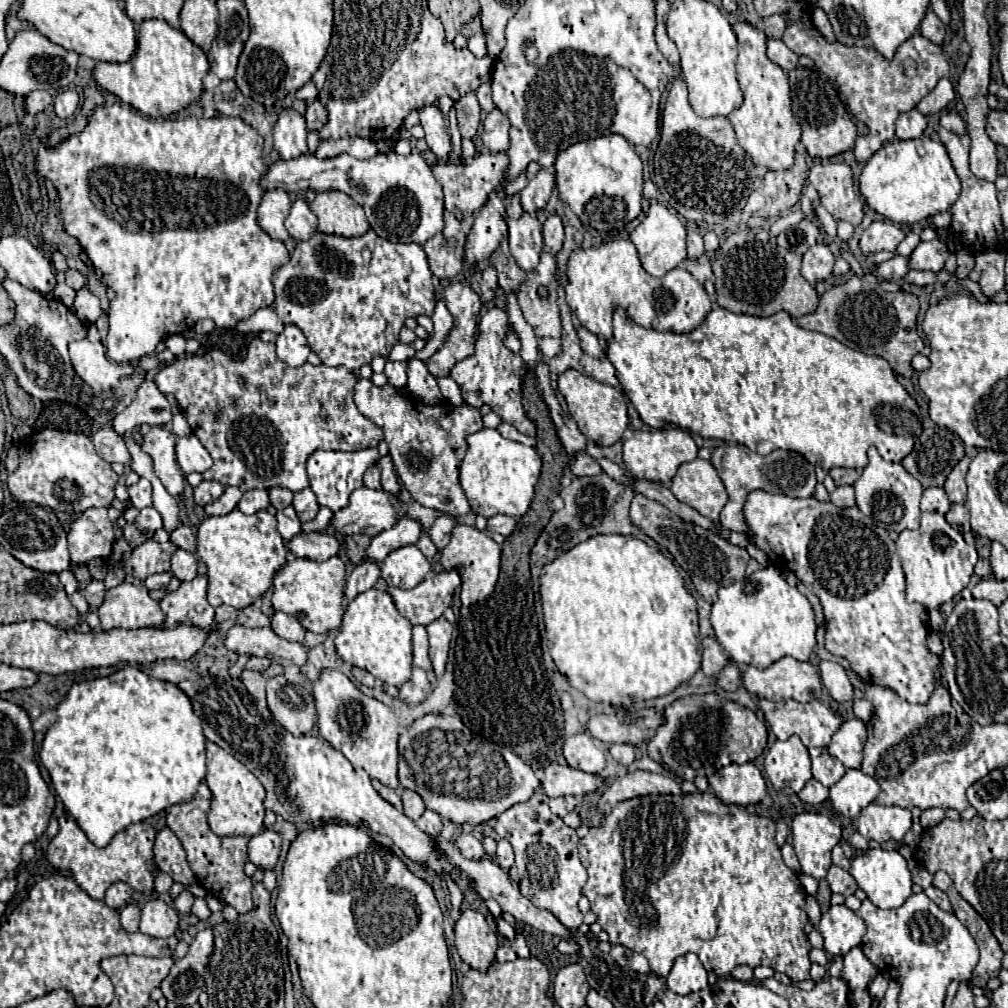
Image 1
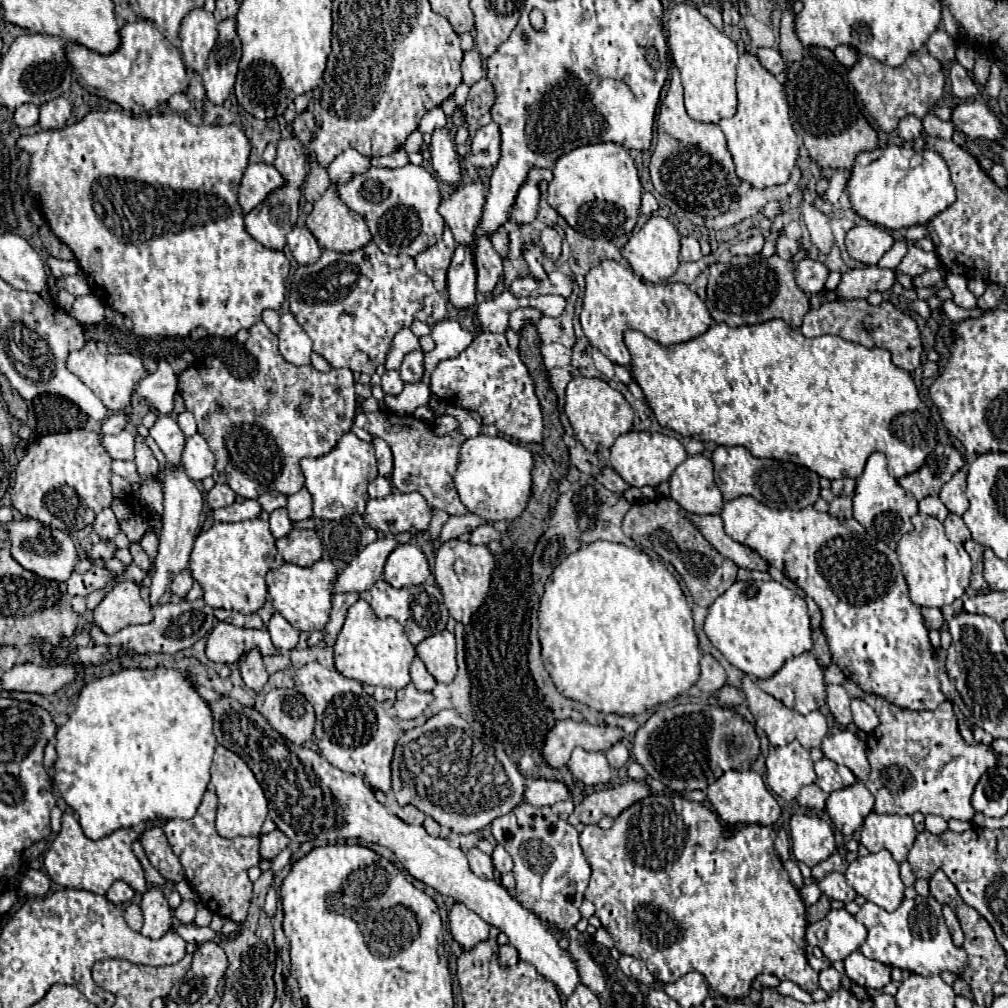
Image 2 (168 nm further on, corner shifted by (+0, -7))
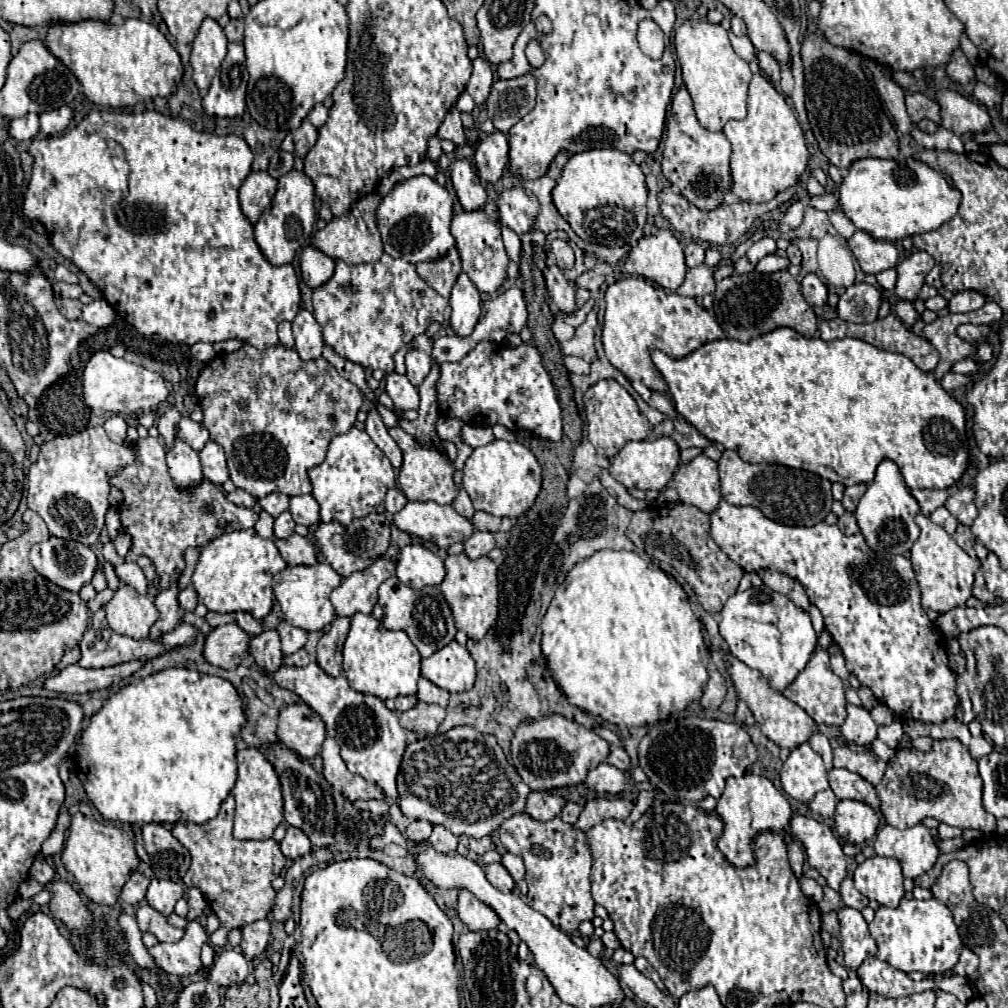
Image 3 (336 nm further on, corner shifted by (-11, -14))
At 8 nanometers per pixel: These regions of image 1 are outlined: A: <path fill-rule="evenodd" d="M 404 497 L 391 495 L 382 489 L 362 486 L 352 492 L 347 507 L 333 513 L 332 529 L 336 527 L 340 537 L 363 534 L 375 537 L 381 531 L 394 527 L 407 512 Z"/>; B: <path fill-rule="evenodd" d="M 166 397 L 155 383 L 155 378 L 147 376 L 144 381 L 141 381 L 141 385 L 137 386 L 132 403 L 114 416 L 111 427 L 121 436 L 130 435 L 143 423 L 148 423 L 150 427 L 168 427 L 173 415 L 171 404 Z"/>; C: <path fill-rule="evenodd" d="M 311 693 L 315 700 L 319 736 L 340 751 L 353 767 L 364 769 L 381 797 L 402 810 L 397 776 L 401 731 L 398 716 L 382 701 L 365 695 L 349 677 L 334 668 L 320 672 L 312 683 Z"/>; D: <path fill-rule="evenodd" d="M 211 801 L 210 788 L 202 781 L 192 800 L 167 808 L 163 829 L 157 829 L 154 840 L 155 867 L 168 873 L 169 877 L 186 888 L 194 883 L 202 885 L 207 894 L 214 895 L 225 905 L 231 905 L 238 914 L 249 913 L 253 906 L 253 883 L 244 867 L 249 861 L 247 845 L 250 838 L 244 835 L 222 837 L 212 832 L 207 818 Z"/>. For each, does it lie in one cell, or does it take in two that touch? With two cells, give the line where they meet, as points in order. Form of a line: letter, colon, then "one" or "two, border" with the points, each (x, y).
A: one
B: one
C: two, border (371, 780), (376, 778), (383, 784), (397, 790)
D: two, border (164, 825), (179, 840), (196, 882)

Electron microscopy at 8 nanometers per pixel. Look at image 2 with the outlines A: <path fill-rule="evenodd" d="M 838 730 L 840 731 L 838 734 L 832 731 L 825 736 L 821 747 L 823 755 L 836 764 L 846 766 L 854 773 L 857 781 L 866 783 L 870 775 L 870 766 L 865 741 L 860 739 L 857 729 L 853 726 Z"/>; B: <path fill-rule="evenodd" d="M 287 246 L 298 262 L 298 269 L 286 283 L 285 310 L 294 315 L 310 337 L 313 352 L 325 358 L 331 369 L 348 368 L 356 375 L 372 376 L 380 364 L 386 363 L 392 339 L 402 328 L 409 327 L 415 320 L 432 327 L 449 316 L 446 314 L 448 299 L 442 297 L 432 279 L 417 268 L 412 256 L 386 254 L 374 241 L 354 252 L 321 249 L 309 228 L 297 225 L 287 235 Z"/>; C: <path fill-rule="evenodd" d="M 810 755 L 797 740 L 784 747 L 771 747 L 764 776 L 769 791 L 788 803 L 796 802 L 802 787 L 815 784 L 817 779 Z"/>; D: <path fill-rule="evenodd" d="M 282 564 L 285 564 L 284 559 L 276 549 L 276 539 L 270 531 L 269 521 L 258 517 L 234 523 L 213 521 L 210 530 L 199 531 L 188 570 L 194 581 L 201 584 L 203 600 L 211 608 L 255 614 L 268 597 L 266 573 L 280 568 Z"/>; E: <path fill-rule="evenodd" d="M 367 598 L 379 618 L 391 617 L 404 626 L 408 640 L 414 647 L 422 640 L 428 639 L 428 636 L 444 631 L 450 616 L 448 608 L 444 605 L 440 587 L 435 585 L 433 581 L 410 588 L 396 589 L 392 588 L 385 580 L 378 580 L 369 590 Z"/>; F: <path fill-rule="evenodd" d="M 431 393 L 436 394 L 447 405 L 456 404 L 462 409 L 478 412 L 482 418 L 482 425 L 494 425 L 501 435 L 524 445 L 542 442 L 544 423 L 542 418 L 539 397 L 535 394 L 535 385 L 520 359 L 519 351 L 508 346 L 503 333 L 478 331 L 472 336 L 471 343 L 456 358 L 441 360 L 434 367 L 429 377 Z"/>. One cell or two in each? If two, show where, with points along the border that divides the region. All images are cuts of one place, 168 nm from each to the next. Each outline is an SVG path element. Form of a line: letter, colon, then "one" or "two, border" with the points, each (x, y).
A: one
B: two, border (321, 249), (318, 259), (311, 263), (298, 265)
C: one
D: one
E: one
F: one

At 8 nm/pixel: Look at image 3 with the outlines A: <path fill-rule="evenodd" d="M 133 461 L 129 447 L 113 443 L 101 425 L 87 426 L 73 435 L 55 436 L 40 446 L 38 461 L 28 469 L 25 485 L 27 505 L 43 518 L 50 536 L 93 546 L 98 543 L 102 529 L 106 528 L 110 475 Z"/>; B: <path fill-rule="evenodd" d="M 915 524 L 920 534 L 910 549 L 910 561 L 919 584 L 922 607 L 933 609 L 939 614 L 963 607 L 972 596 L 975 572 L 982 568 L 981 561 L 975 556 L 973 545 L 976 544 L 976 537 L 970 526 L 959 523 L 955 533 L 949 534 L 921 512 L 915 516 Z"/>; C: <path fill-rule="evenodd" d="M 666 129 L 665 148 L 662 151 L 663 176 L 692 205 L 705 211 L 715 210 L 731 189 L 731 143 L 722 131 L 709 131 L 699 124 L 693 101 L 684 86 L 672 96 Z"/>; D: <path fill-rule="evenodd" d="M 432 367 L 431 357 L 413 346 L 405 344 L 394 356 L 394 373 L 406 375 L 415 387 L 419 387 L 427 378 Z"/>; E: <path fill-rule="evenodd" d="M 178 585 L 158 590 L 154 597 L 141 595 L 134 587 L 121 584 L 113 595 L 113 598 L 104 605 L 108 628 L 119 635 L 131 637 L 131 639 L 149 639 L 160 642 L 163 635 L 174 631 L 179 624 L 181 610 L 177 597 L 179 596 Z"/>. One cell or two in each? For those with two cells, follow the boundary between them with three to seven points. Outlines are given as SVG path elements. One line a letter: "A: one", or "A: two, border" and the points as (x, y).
A: one
B: two, border (952, 534), (954, 540), (971, 556), (974, 556)
C: one
D: two, border (413, 347), (404, 355), (406, 374)
E: two, border (153, 597), (153, 604), (158, 612), (158, 616), (150, 626), (146, 638)

